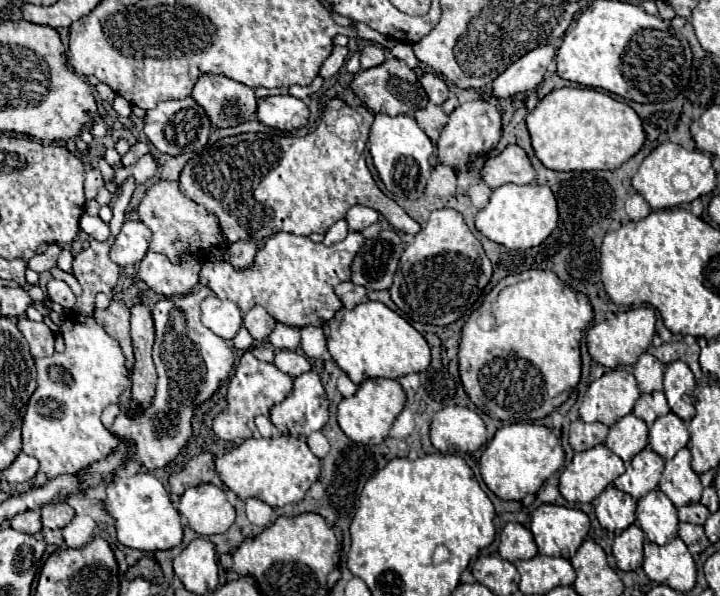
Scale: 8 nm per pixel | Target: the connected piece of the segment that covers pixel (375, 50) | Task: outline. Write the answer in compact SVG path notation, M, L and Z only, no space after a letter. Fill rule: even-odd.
M366 44L360 52L360 64L362 64L362 70L366 68L374 68L374 66L380 66L382 62L386 60L386 54L380 46L376 44Z

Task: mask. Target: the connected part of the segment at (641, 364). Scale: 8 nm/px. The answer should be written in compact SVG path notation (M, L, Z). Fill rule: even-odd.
M642 354L634 366L634 376L638 380L638 388L642 392L654 392L662 390L662 376L664 376L666 364L662 364L652 354Z

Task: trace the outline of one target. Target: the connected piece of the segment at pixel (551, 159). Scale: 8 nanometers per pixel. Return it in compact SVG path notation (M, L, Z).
M558 88L526 116L536 158L556 172L616 170L644 144L638 114L624 102L592 88Z

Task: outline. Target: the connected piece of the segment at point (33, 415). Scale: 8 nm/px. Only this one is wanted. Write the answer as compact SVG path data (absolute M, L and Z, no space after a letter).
M70 314L64 318L60 332L66 342L66 350L62 354L56 352L50 358L36 360L38 386L28 402L24 424L22 424L22 452L28 456L34 456L40 462L40 470L50 480L60 474L80 472L82 468L106 458L114 450L114 444L118 444L118 438L114 438L114 434L110 434L110 430L102 426L100 414L108 404L118 404L130 384L126 358L122 354L120 344L112 336L108 336L106 330L92 316Z

